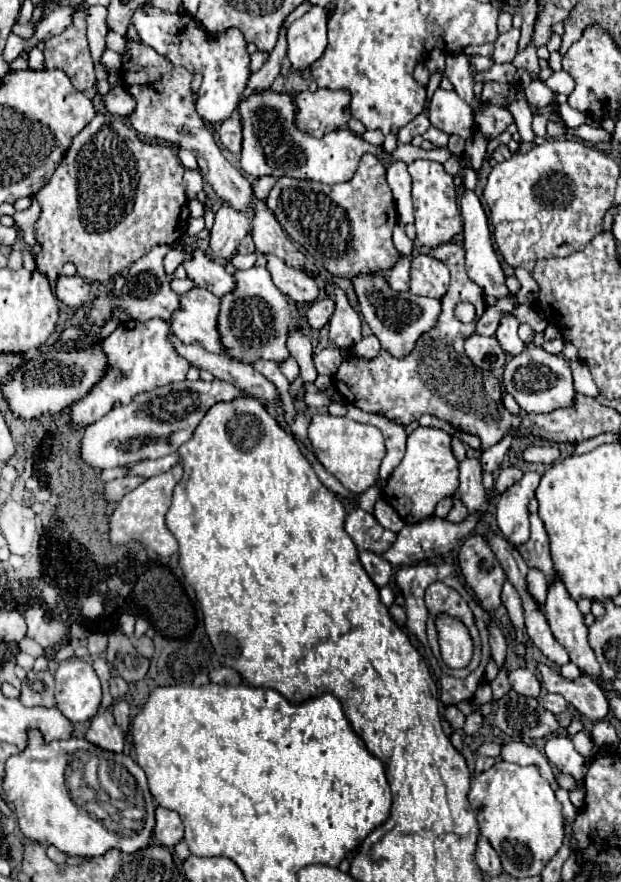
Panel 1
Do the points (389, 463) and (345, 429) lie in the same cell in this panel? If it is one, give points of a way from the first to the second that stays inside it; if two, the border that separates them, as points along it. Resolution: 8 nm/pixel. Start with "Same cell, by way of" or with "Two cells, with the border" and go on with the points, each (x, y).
Two cells, with the border (345, 417), (354, 420), (354, 422), (371, 424), (384, 435), (386, 451), (380, 466), (379, 478)

